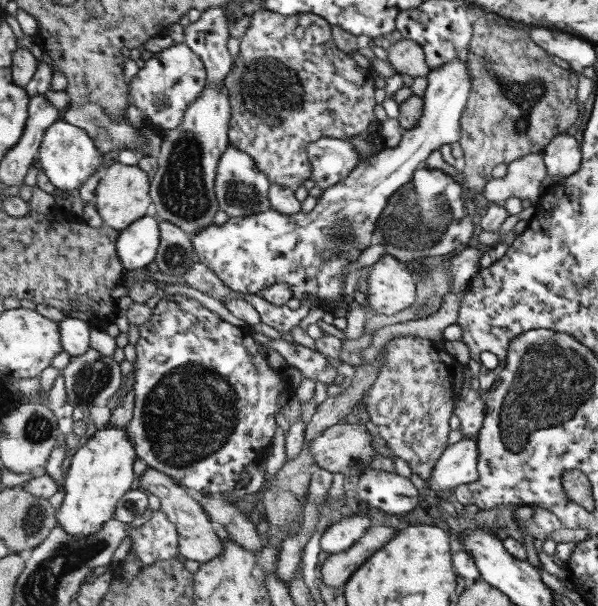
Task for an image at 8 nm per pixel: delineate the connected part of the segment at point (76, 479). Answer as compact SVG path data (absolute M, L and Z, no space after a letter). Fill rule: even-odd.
M112 422L104 430L97 430L80 450L70 455L65 466L66 495L57 510L61 529L65 529L73 539L93 537L103 531L108 521L114 518L123 498L131 492L137 458L136 446L129 432Z

